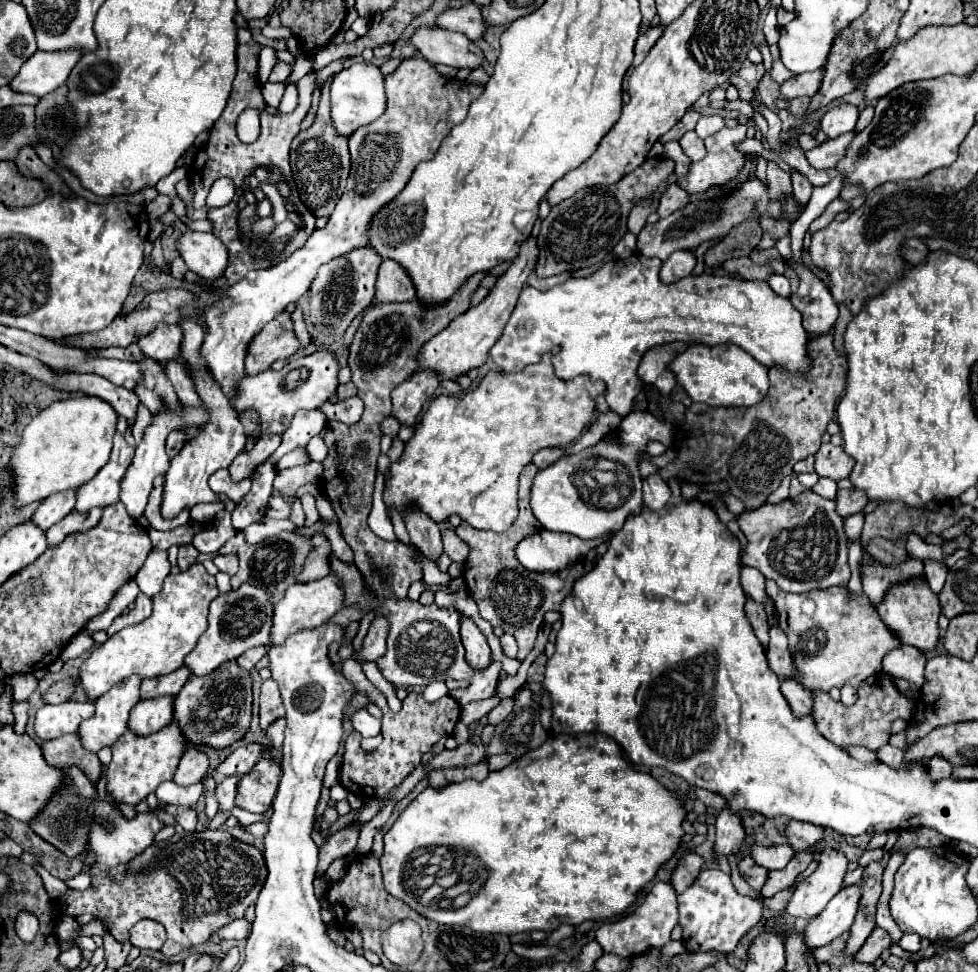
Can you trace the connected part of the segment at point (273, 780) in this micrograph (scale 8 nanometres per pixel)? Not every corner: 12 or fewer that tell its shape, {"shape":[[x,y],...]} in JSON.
{"shape":[[261,758],[239,782],[235,806],[265,814],[281,764]]}

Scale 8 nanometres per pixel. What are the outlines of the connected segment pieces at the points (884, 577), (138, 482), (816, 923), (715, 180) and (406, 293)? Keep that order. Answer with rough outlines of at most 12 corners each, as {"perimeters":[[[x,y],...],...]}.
{"perimeters":[[[923,562],[861,566],[863,592],[877,606],[889,586],[921,576]],[[179,404],[153,414],[121,482],[127,514],[137,520],[153,478],[167,472],[167,434],[199,426],[205,410]],[[847,886],[803,930],[809,950],[853,924],[861,886]],[[725,126],[705,138],[707,156],[677,186],[701,194],[727,186],[745,166],[735,148],[747,126]],[[381,262],[375,302],[411,302],[415,288],[397,262]]]}

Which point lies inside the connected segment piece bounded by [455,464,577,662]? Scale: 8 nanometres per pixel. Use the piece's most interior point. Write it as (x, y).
(508, 596)

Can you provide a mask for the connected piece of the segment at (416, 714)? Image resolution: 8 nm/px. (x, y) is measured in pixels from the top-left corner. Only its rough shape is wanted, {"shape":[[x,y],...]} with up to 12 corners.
{"shape":[[353,658],[341,672],[383,712],[373,752],[345,740],[339,782],[385,798],[441,738],[461,706],[409,692],[399,712]]}

